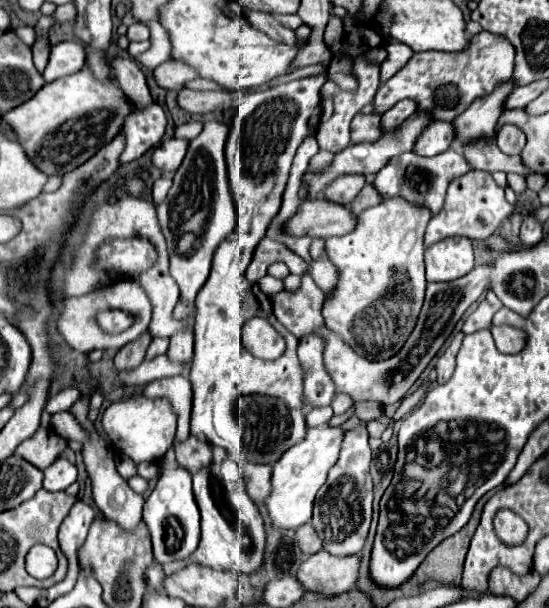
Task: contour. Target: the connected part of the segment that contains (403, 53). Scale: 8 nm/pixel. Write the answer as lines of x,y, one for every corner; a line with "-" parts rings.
387,40
385,48
387,48
387,52
389,52
389,58
381,64
381,82
389,80
389,78
391,78
397,70
401,70
401,68
407,64
407,60
413,56
413,50
411,50
409,46
397,42
397,40

